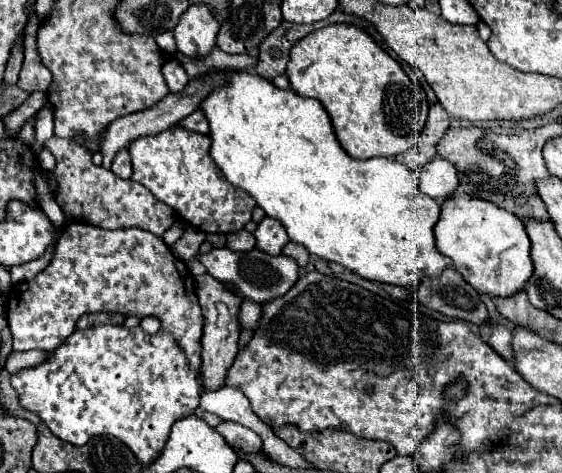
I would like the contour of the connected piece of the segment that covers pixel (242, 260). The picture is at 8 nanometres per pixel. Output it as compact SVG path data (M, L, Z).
M222 247L222 249L212 249L210 253L196 255L196 257L204 263L204 267L208 269L208 273L212 277L216 277L224 283L230 283L242 299L248 299L248 301L260 303L260 305L284 295L296 283L298 269L300 269L292 257L286 257L286 255L272 257L258 247L254 247L252 251L244 251L244 253Z

